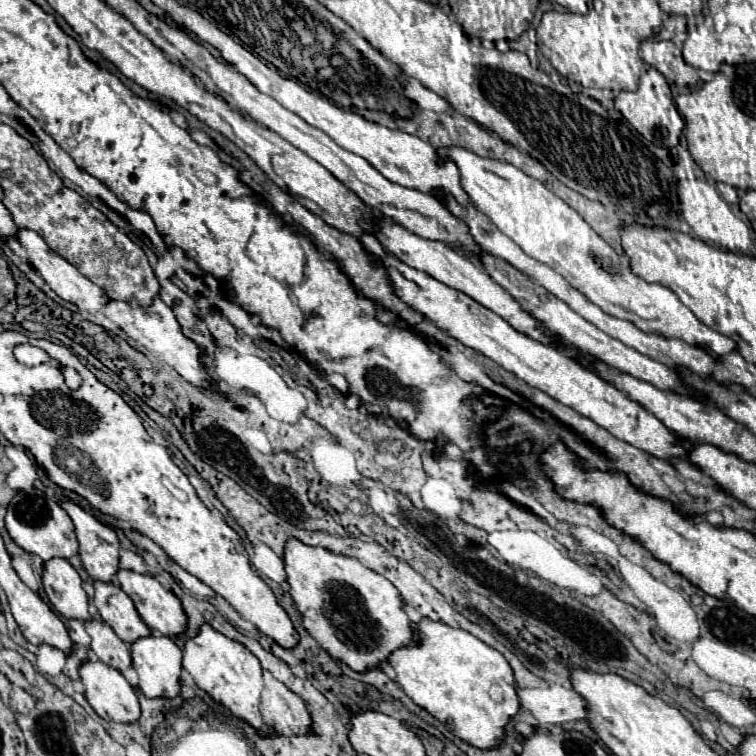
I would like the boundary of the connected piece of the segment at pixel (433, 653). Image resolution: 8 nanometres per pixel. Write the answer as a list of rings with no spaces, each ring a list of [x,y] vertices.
[[[422,617],[418,623],[412,623],[412,643],[390,653],[388,665],[394,669],[396,685],[418,705],[428,709],[430,715],[440,719],[444,727],[456,737],[472,743],[474,747],[496,747],[504,737],[504,725],[520,709],[520,699],[516,699],[516,681],[512,667],[502,653],[482,643],[478,637],[470,635],[464,629],[448,627],[442,621],[432,621]]]

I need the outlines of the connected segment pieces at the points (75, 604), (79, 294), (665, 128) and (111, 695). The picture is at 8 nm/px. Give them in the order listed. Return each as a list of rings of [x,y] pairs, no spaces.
[[[50,559],[42,571],[44,591],[54,609],[66,619],[88,621],[88,595],[82,587],[82,579],[66,559]]]
[[[18,227],[18,231],[16,231],[16,241],[18,241],[18,243],[22,245],[22,249],[28,253],[32,267],[42,275],[42,279],[52,287],[52,291],[54,291],[58,297],[62,297],[64,301],[74,303],[78,309],[86,309],[86,311],[94,313],[94,315],[102,313],[102,309],[104,309],[104,299],[108,299],[106,293],[104,293],[100,287],[96,287],[90,279],[86,279],[86,277],[84,277],[76,267],[72,267],[64,257],[60,257],[56,251],[52,251],[36,231]]]
[[[648,67],[642,75],[640,75],[640,83],[638,83],[638,91],[630,93],[630,91],[620,91],[614,99],[616,109],[624,115],[624,119],[650,143],[658,145],[658,147],[676,147],[680,133],[684,129],[684,121],[680,117],[680,113],[676,111],[676,105],[672,101],[672,93],[670,87],[664,79],[664,75],[660,75],[656,69]]]
[[[84,663],[80,677],[86,687],[86,699],[106,721],[134,723],[140,717],[140,703],[124,675],[104,663]]]

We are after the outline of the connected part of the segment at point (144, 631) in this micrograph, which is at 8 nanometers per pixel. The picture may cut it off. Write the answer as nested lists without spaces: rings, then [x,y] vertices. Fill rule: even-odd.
[[[94,581],[94,589],[96,609],[124,643],[134,643],[142,637],[152,635],[150,627],[140,619],[132,599],[118,585]]]

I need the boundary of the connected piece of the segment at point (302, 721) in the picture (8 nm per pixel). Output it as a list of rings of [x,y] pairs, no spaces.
[[[264,671],[266,689],[262,691],[260,701],[260,713],[266,723],[272,723],[276,733],[294,737],[294,735],[306,735],[310,729],[310,713],[306,709],[306,703],[288,691],[284,683],[272,679],[268,671]]]

